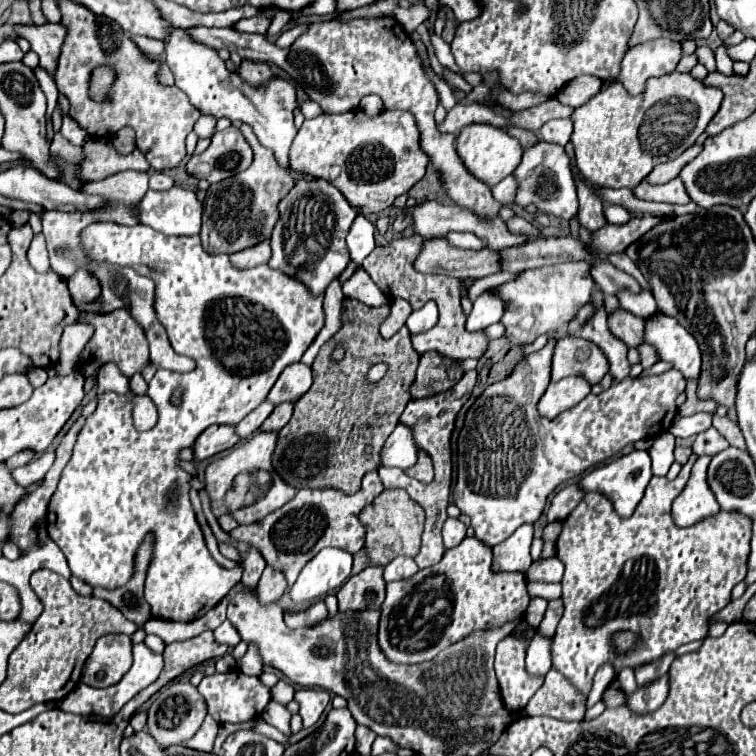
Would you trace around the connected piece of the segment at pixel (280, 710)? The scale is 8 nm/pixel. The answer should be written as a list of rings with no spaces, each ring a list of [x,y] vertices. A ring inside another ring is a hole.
[[[270,702],[268,706],[266,706],[266,710],[264,710],[264,714],[262,714],[262,718],[270,724],[270,726],[274,726],[274,728],[278,728],[282,734],[286,734],[286,736],[290,736],[292,734],[292,730],[290,730],[290,712],[284,708],[284,704],[278,704],[278,702]]]

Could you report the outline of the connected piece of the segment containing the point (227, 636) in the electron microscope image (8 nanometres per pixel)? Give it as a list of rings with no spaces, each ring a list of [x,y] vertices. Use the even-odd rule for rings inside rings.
[[[224,620],[216,630],[214,630],[214,640],[218,644],[226,644],[230,648],[234,648],[238,642],[240,642],[240,636],[236,634],[236,628],[230,626],[228,620]]]

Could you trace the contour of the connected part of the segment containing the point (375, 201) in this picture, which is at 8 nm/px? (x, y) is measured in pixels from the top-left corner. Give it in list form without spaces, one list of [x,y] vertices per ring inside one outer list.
[[[362,110],[348,114],[320,114],[312,120],[304,120],[292,148],[292,166],[300,166],[316,178],[328,180],[332,164],[342,168],[340,176],[332,184],[346,196],[346,200],[362,208],[362,212],[382,212],[394,204],[400,194],[406,194],[426,172],[428,158],[420,150],[420,138],[412,114],[400,114],[398,110],[384,110],[374,120]]]

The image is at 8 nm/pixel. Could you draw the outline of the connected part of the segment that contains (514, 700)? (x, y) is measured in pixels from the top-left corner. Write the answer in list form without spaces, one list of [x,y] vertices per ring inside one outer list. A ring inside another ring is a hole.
[[[514,636],[505,637],[496,648],[494,661],[501,698],[511,712],[523,709],[542,684],[540,678],[528,676],[524,668],[526,646],[521,641]]]

